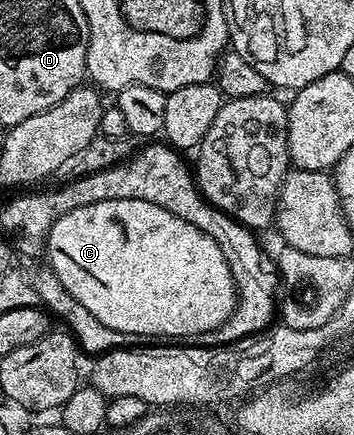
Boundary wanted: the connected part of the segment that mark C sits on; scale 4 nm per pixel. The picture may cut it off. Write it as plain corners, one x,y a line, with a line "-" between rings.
118,198
117,200
101,200
97,204
88,204
81,208
76,208
71,212
65,212
55,223
52,224
48,232
45,259
51,265
54,281
65,284
65,292
73,296
105,328
117,328
117,332
129,332
146,336
146,334
156,334
159,340
195,340
200,334
216,330
235,310
237,301
237,291
235,288
235,275
233,266
227,263
224,247
218,246
213,239
205,232
201,232
193,224
181,220
181,216
173,216
173,212
165,212
165,208
157,208
157,204
149,204
149,200
129,200
128,198

